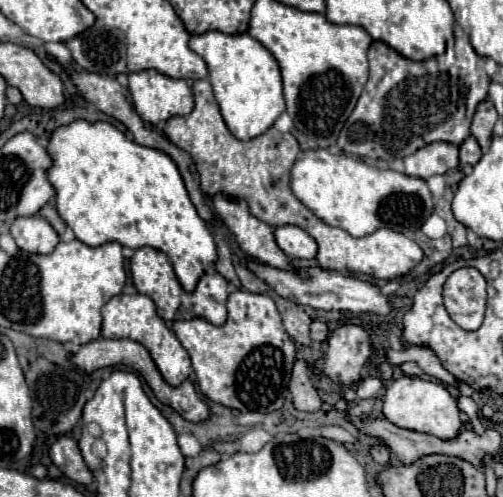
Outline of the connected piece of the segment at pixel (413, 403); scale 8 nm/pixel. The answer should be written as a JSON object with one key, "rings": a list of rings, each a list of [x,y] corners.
{"rings":[[[401,376],[387,386],[387,392],[383,396],[383,416],[399,428],[433,434],[441,440],[455,438],[461,428],[457,402],[447,392],[447,388],[429,380],[421,380],[417,376]]]}

